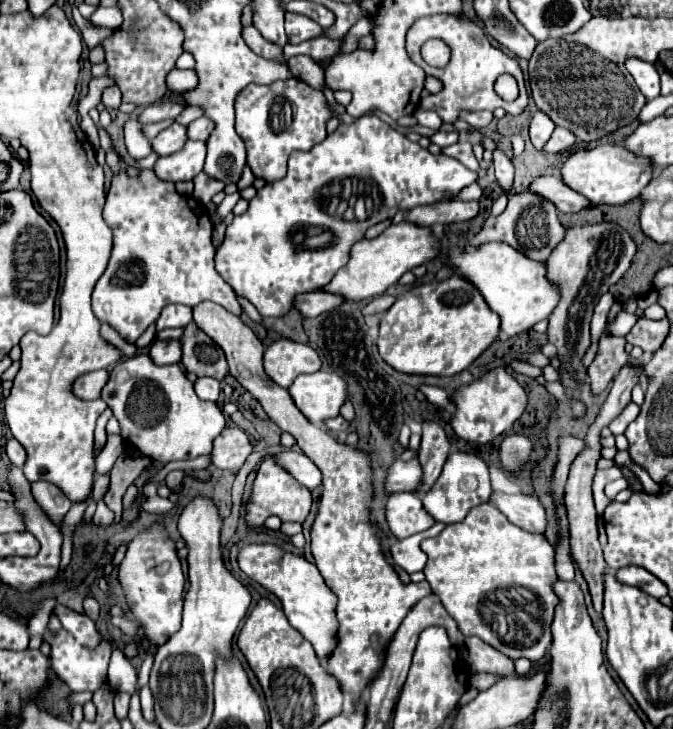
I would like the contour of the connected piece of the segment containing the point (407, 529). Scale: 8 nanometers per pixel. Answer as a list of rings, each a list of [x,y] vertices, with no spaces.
[[[395,492],[387,502],[387,522],[391,532],[401,540],[431,528],[435,518],[423,508],[423,502],[417,494]]]

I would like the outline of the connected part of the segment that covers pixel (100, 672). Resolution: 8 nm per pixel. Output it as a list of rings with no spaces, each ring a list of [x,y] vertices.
[[[45,630],[43,632],[43,642],[47,642],[51,646],[51,668],[57,674],[57,678],[61,682],[65,682],[73,692],[95,692],[97,688],[101,688],[107,680],[107,664],[111,658],[111,650],[113,644],[109,640],[101,640],[95,648],[87,648],[83,644],[79,644],[67,630],[59,630],[59,632],[51,632]]]

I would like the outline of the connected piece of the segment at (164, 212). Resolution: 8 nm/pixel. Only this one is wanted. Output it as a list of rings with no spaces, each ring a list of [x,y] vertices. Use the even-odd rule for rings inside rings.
[[[121,162],[121,174],[113,176],[111,188],[107,192],[103,218],[113,230],[115,244],[109,266],[93,290],[93,314],[101,324],[109,324],[123,340],[135,342],[147,330],[147,326],[159,318],[161,310],[175,302],[197,306],[203,300],[211,300],[235,316],[243,314],[235,292],[215,270],[215,246],[211,244],[213,224],[203,224],[203,218],[209,218],[205,208],[191,196],[177,194],[171,182],[159,180],[153,170],[143,170],[141,176],[129,178],[125,174],[125,162]]]

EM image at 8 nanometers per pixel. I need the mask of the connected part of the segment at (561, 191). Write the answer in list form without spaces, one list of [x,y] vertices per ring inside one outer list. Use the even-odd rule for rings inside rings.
[[[541,176],[537,178],[531,186],[531,192],[537,192],[539,196],[545,196],[547,200],[551,200],[559,212],[581,212],[583,208],[591,208],[593,204],[581,196],[579,192],[571,190],[563,180],[555,178],[555,176]]]

